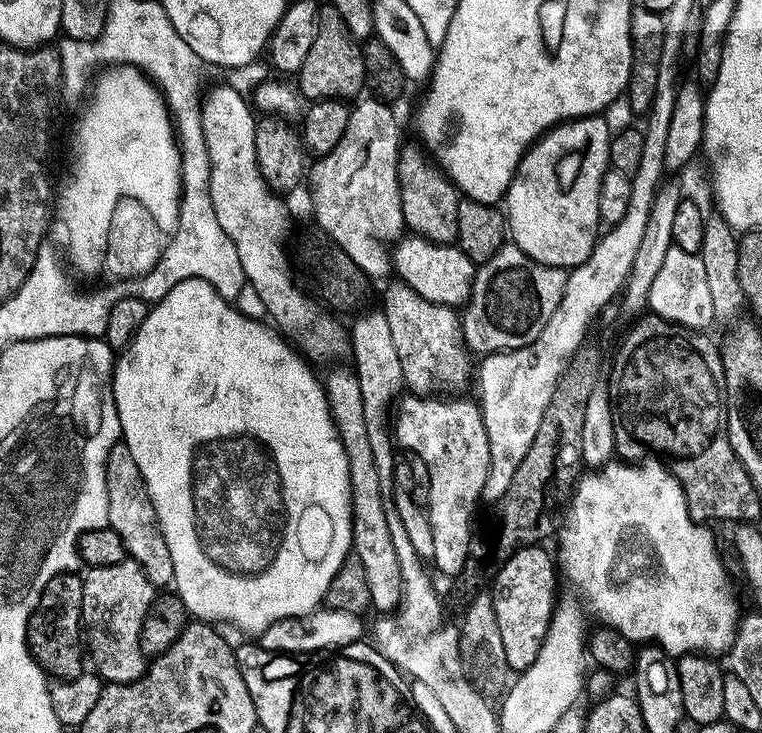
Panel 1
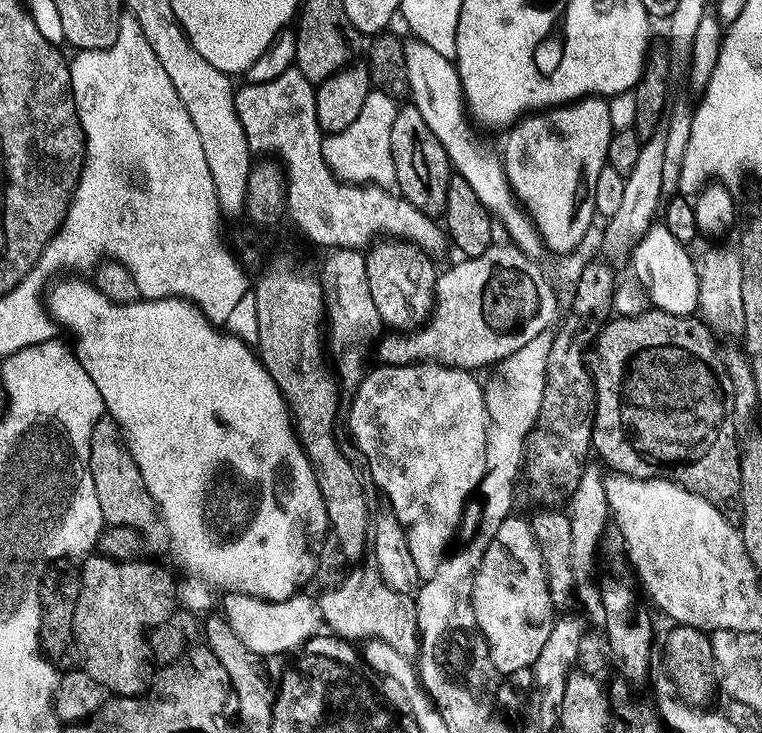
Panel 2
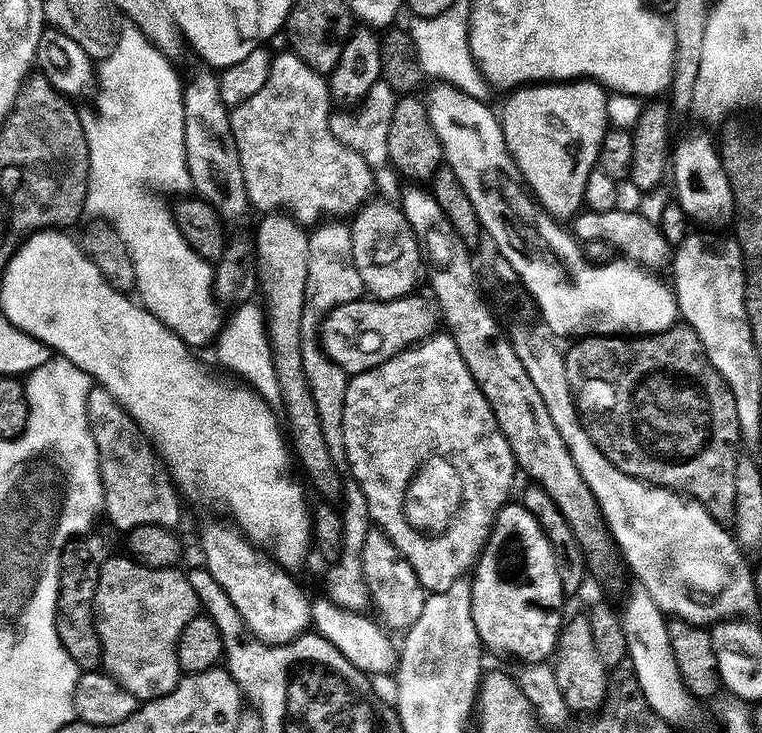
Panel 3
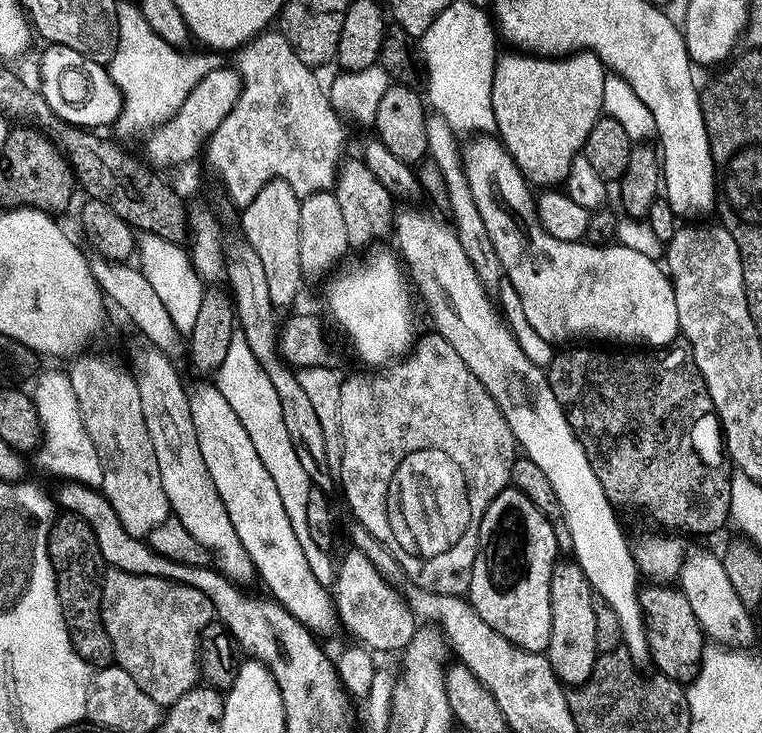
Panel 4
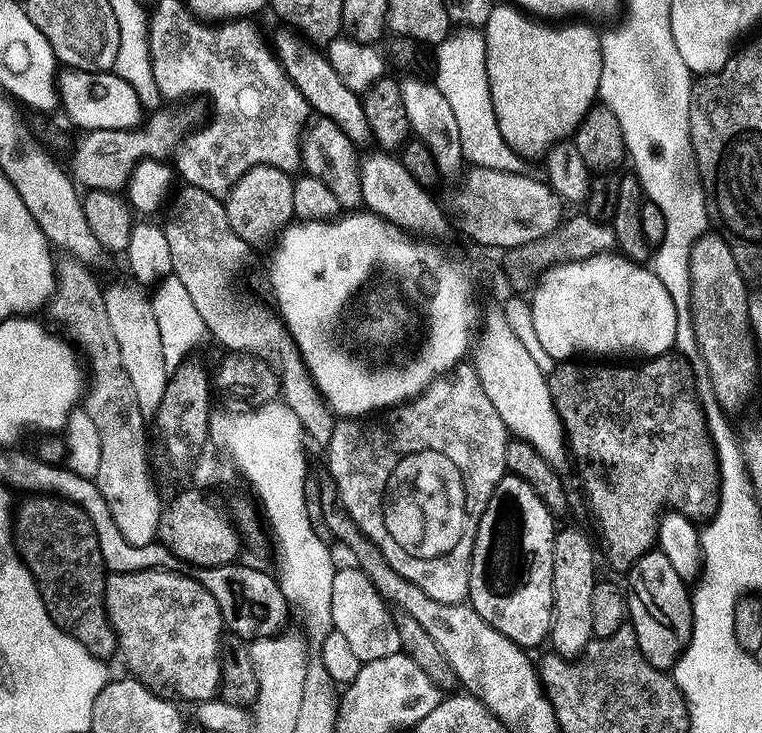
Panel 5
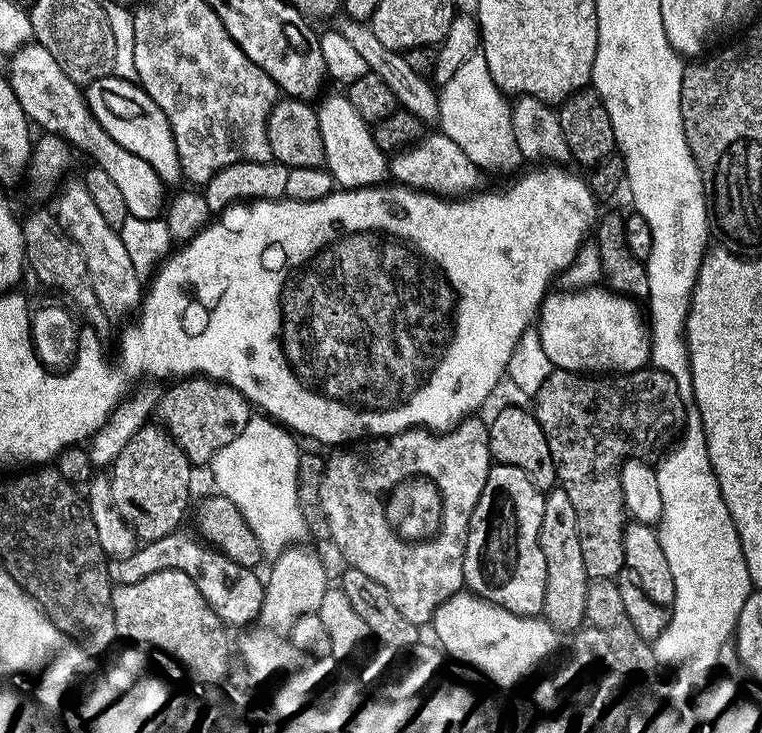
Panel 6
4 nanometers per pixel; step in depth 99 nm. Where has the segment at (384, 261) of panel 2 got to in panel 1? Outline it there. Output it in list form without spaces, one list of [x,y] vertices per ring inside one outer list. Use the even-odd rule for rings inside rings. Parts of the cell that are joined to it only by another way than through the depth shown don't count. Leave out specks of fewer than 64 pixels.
[[[395,282],[384,292],[382,311],[402,362],[405,385],[420,380],[421,389],[460,388],[474,376],[474,360],[465,347],[457,309],[422,298],[410,285]],[[473,361],[473,364],[472,364]],[[432,387],[432,388],[428,388]]]

